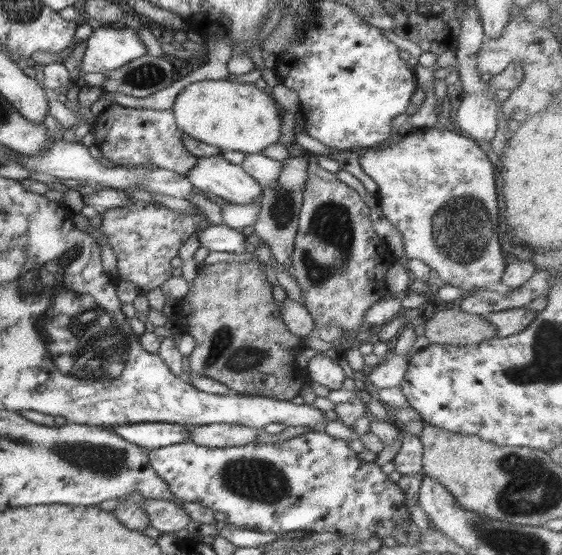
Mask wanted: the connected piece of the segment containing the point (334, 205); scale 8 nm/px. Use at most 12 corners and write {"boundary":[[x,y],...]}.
{"boundary":[[308,158],[290,259],[314,328],[353,335],[397,261]]}

